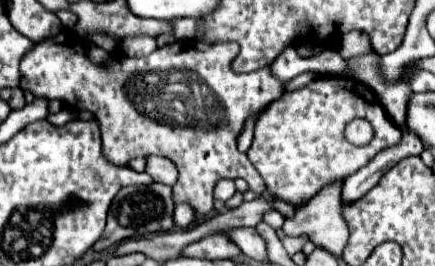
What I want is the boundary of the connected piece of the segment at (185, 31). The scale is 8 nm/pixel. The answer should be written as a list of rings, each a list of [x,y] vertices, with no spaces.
[[[176,19],[174,21],[174,37],[176,39],[194,39],[196,21],[194,19]]]

